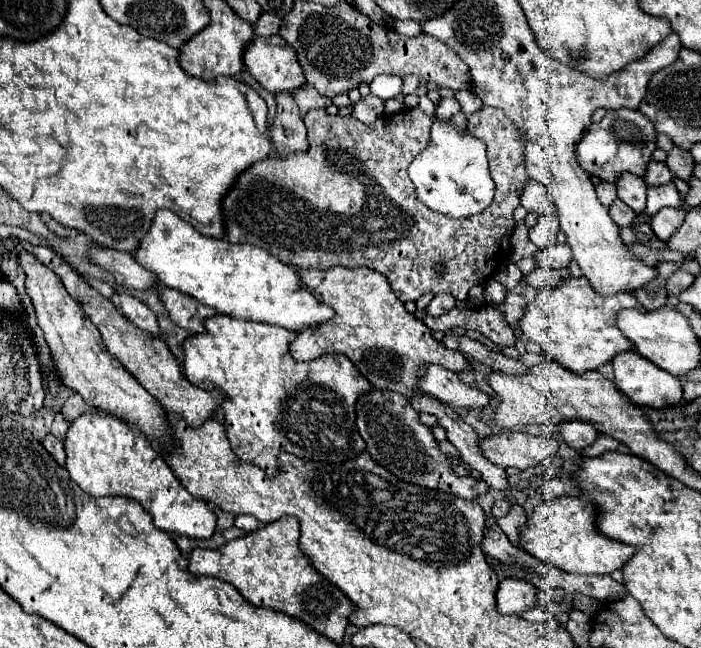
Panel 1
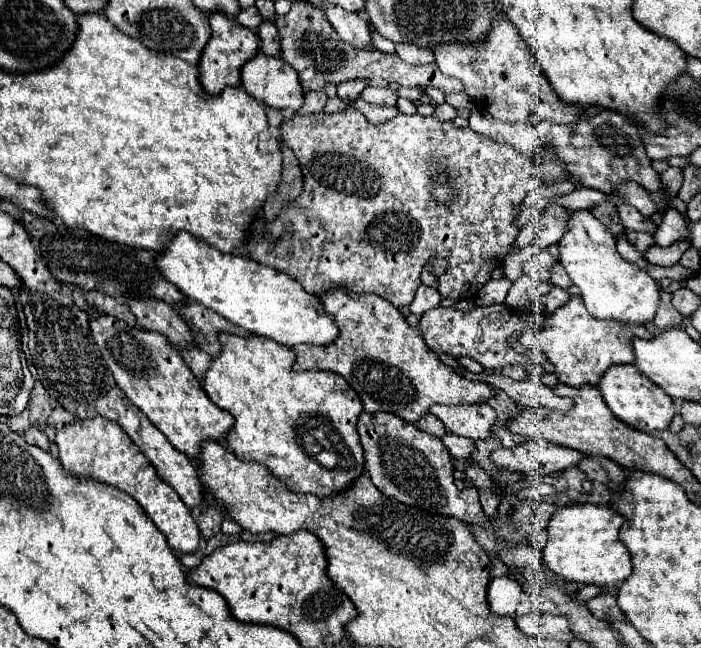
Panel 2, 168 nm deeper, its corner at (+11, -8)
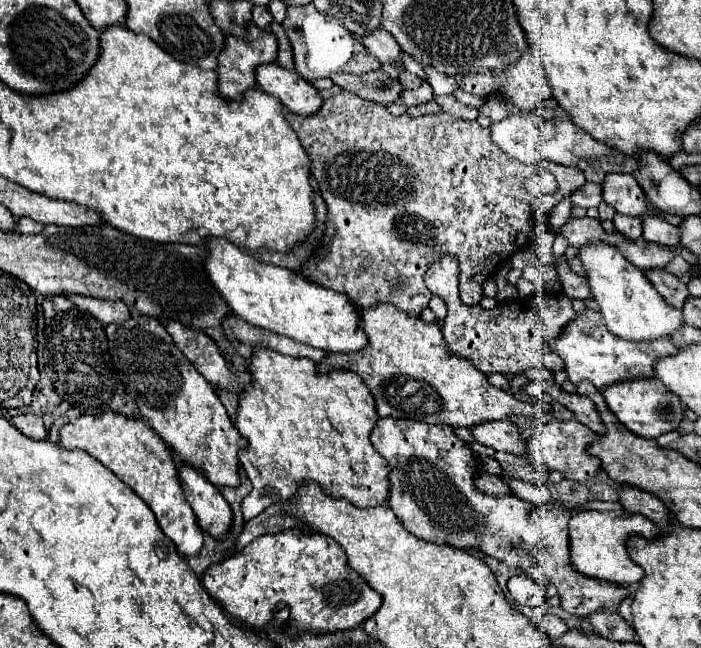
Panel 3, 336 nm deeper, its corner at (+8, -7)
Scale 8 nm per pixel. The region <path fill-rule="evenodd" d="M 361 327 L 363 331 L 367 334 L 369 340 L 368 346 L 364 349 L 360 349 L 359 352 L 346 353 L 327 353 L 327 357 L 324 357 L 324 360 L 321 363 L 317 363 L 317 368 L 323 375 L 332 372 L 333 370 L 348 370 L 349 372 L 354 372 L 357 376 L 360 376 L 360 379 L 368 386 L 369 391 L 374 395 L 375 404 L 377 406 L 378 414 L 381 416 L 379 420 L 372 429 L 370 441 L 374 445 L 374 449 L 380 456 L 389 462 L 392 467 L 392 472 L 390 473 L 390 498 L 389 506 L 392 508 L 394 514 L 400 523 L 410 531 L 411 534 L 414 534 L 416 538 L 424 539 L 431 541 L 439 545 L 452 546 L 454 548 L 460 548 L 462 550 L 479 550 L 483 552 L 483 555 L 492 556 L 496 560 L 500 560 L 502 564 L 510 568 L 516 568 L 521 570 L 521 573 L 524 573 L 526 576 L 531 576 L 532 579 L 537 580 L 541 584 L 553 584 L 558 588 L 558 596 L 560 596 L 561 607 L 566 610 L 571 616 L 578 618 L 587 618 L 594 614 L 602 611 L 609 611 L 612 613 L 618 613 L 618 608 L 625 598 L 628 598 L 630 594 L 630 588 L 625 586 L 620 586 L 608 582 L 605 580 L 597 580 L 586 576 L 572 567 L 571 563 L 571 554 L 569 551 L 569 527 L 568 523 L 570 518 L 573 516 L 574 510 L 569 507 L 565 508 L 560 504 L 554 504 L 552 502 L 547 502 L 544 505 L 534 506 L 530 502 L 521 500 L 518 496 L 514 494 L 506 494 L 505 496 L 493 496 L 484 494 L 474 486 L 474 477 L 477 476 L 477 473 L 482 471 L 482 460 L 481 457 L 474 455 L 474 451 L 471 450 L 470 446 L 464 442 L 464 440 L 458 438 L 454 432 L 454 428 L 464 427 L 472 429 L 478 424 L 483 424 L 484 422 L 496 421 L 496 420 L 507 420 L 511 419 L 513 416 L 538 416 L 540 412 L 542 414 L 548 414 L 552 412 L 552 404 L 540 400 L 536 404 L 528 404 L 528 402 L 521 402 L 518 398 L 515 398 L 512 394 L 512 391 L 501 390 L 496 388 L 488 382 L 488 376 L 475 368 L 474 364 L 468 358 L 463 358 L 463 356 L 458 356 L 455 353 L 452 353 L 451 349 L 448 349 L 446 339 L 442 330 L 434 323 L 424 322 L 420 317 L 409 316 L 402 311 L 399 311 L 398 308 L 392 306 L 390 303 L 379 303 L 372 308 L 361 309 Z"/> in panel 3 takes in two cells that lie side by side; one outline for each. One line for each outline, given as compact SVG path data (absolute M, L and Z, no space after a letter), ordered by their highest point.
M379 303L372 308L361 309L361 327L363 331L367 334L369 340L368 346L364 349L360 349L359 352L346 353L327 353L327 357L324 357L324 360L321 363L317 363L317 368L323 375L332 372L333 370L348 370L349 372L354 372L357 376L360 376L360 379L368 386L369 391L374 395L375 404L377 406L378 414L381 418L402 418L417 420L419 422L424 422L426 424L438 425L438 424L448 424L448 426L453 426L454 428L464 427L472 429L478 424L483 424L484 422L496 421L496 420L507 420L511 419L513 416L538 416L540 412L542 414L548 414L552 412L552 404L540 400L536 404L528 404L528 402L521 402L518 398L515 398L512 394L512 391L501 390L496 388L488 382L488 376L475 368L474 364L468 358L463 358L463 356L458 356L455 353L452 353L451 349L448 349L446 339L442 330L434 323L424 322L420 317L409 316L402 311L399 311L398 308L392 306L390 303Z
M381 418L372 429L370 441L376 452L392 467L389 506L404 528L416 538L466 551L479 550L484 556L492 556L510 568L521 570L521 573L531 576L538 583L553 584L558 588L561 607L574 617L588 619L590 615L602 611L618 613L620 604L628 598L630 588L590 578L572 567L568 523L574 510L552 502L534 506L512 493L490 496L478 490L474 486L474 477L483 472L481 457L474 455L470 446L456 436L453 426L431 425L402 418Z

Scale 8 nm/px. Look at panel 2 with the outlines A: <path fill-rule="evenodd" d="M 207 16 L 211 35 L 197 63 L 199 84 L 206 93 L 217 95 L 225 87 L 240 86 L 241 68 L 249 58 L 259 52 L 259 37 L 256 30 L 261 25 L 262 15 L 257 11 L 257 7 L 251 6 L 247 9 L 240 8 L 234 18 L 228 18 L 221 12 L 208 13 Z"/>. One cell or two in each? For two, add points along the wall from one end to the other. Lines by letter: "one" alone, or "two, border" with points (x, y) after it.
A: two, border (233, 20), (244, 26), (255, 31)

